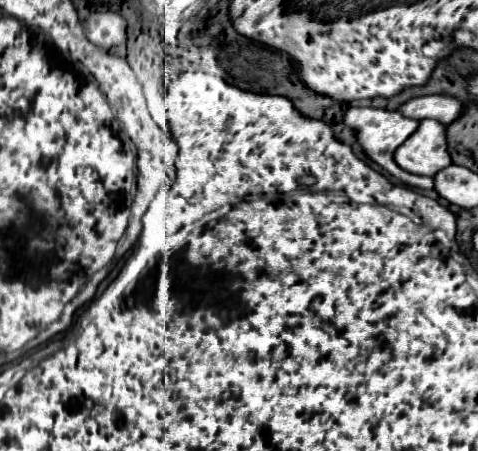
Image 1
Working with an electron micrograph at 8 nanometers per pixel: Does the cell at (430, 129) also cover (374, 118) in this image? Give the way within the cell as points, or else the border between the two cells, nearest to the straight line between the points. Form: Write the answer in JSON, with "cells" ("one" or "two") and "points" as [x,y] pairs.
{"cells":"two","points":[[420,122],[419,128],[415,133],[395,151],[394,158],[397,165],[405,169],[405,171],[434,177]]}

